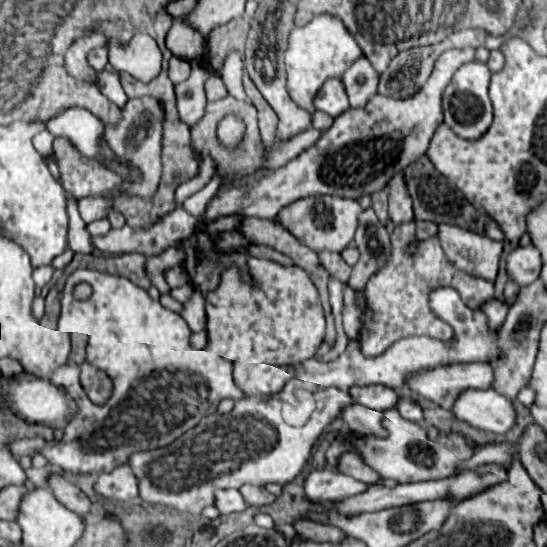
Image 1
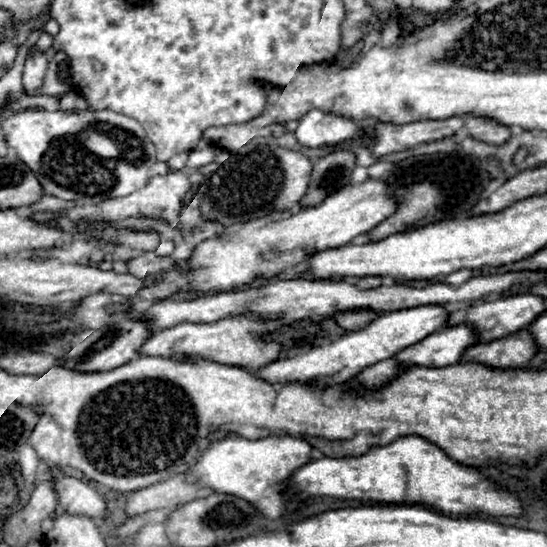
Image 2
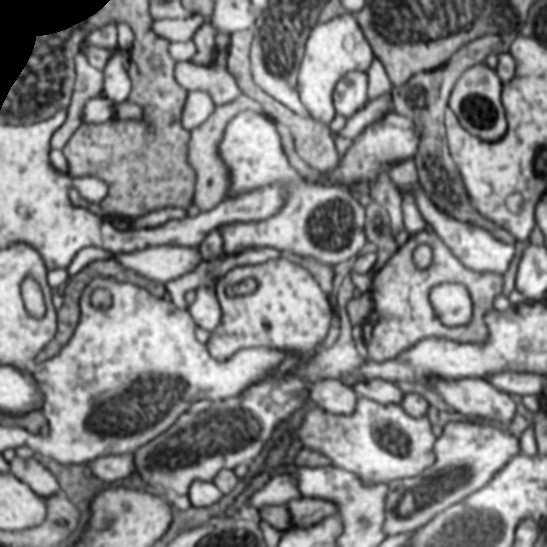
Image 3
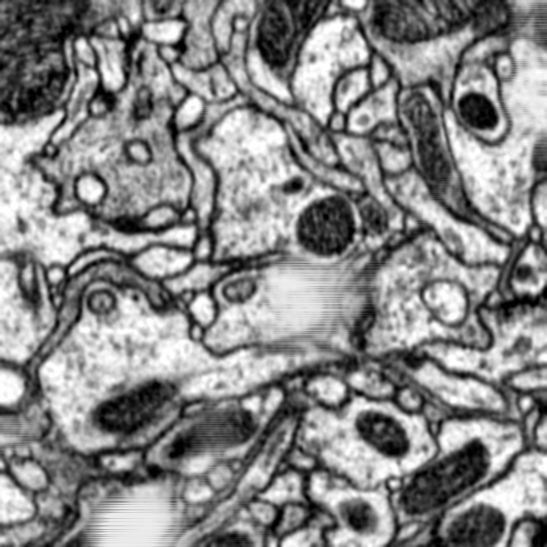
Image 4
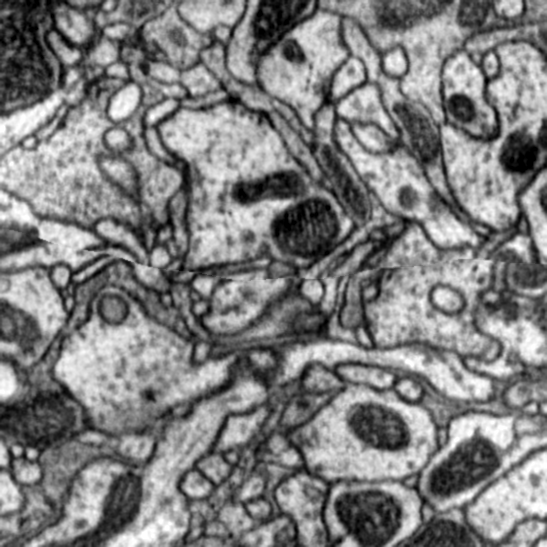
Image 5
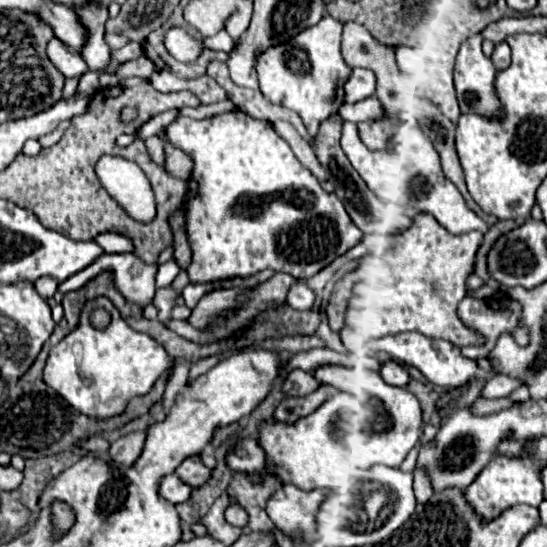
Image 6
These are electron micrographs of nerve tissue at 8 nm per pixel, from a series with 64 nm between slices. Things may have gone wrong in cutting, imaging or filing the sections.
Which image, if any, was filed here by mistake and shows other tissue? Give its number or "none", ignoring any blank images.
2

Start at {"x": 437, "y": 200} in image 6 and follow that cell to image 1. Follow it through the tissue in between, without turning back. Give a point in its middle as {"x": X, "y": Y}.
{"x": 474, "y": 254}

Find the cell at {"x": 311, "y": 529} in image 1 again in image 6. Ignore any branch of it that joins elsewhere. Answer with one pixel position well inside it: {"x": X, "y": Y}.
{"x": 235, "y": 515}

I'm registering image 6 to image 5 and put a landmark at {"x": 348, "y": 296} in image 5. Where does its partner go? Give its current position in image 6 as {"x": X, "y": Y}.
{"x": 335, "y": 305}

